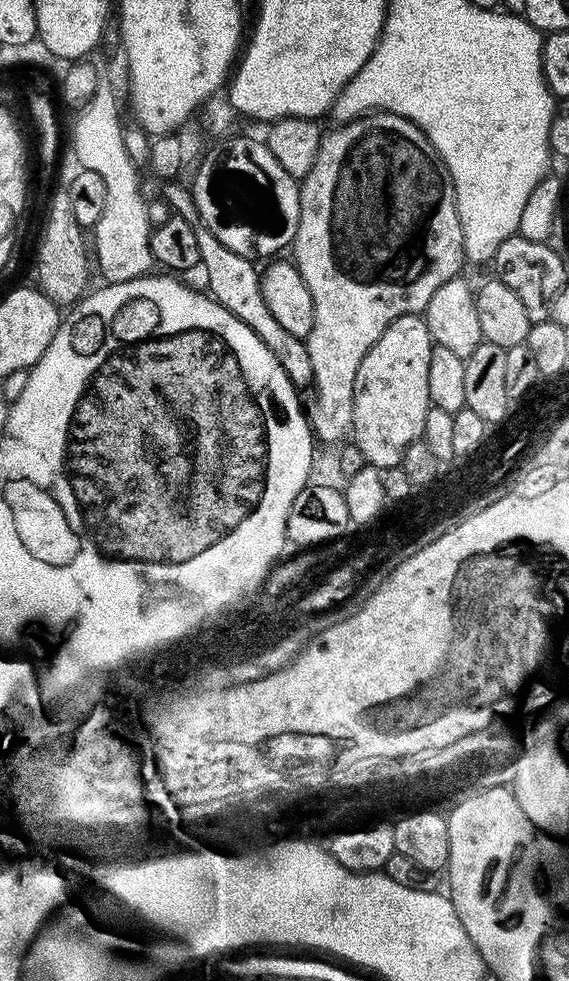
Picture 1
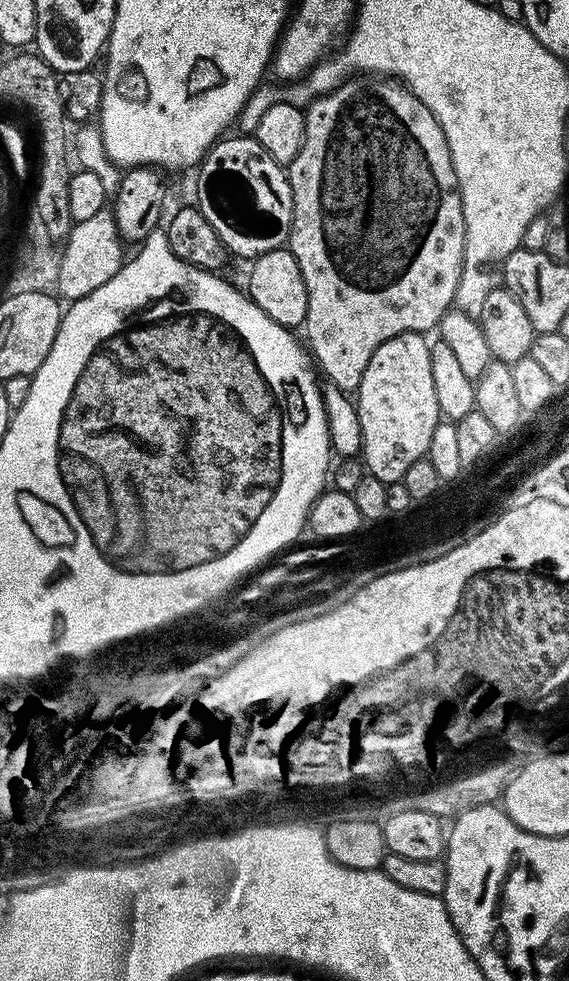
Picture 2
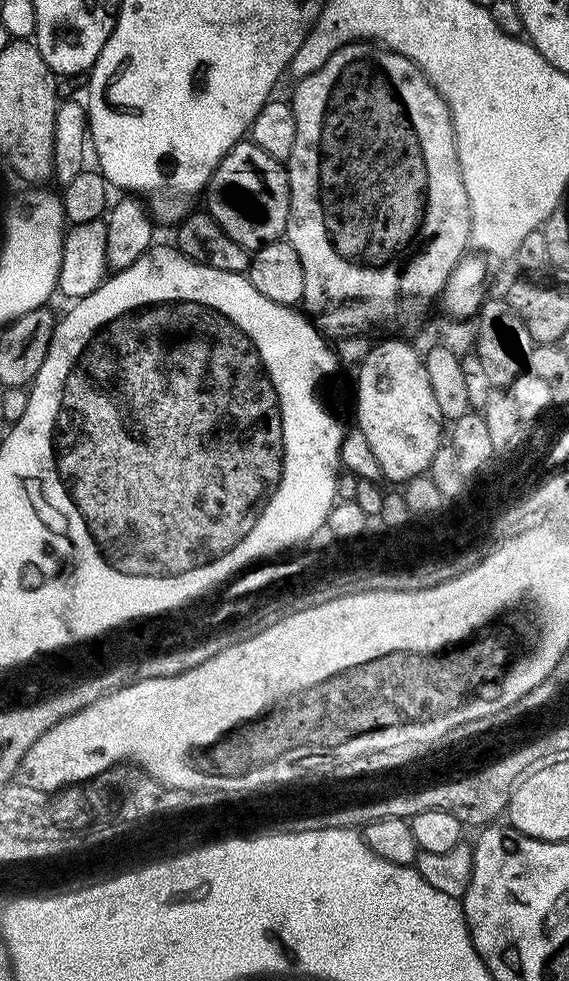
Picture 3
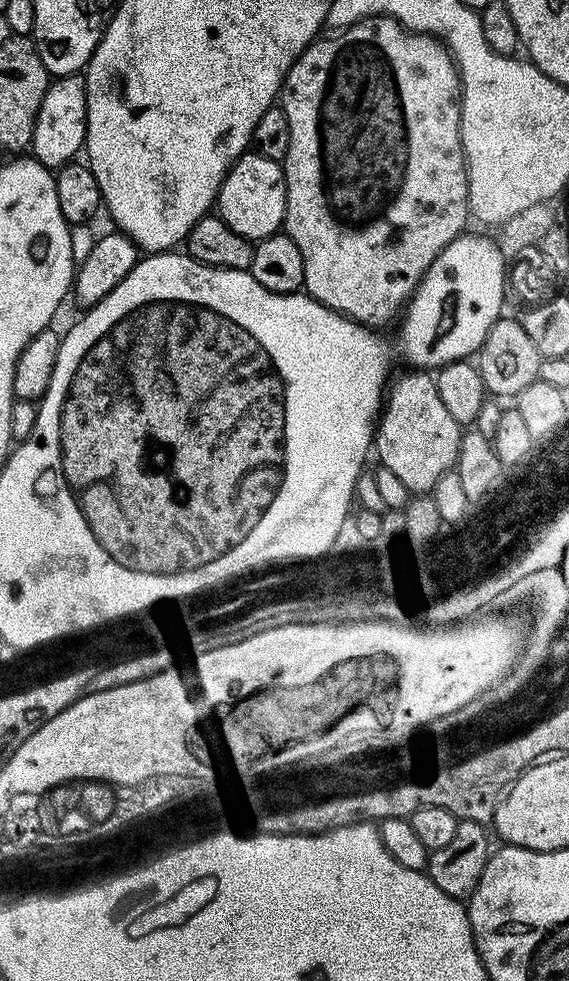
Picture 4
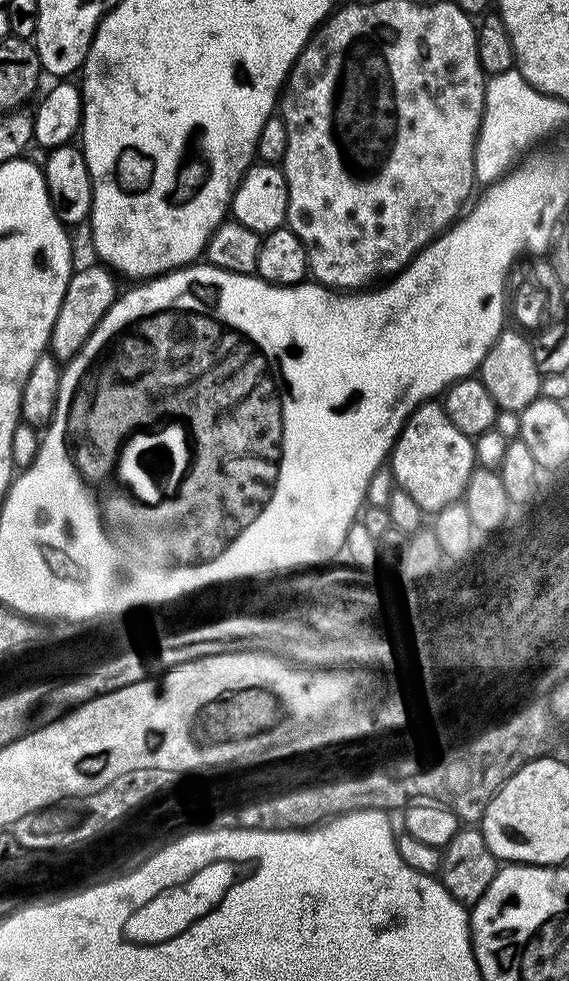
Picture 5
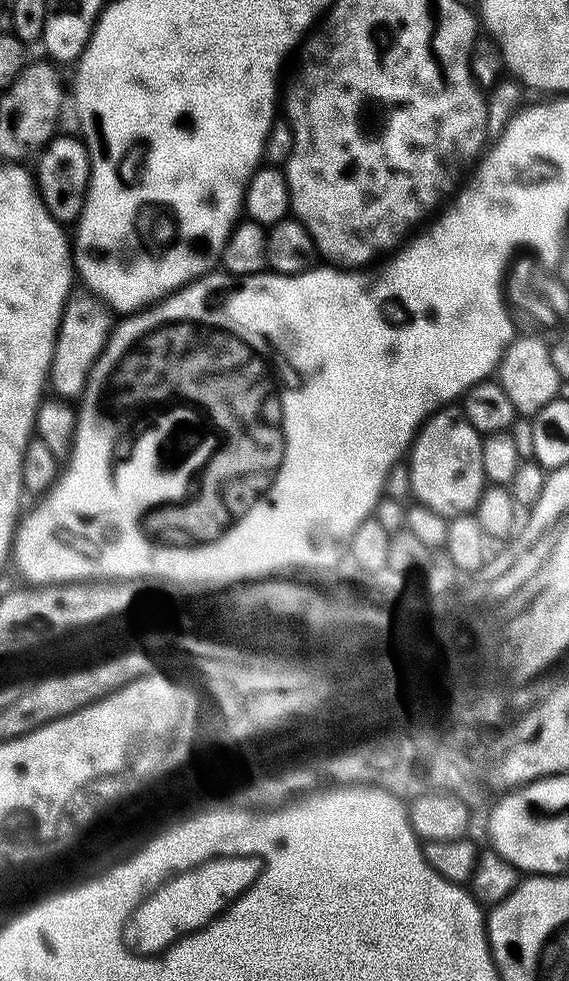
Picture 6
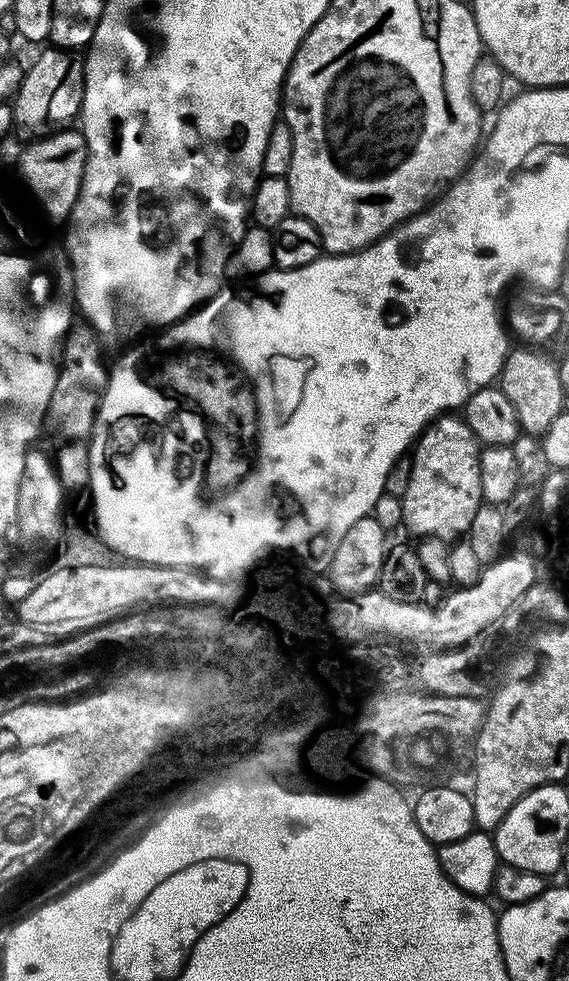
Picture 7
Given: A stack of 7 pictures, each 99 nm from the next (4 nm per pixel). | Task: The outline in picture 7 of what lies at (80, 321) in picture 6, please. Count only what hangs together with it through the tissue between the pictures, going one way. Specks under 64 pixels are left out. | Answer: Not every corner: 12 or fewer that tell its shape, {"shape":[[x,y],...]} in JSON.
{"shape":[[73,323],[46,420],[87,441],[108,382],[101,337]]}

